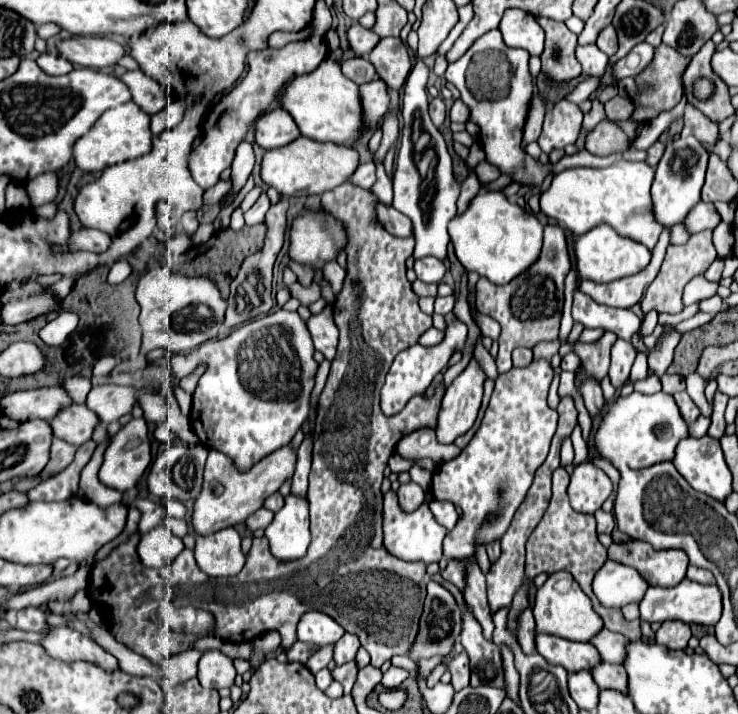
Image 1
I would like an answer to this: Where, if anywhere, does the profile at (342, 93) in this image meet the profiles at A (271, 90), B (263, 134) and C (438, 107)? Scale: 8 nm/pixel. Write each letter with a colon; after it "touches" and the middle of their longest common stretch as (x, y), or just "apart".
A: touches (301, 74)
B: touches (293, 119)
C: apart

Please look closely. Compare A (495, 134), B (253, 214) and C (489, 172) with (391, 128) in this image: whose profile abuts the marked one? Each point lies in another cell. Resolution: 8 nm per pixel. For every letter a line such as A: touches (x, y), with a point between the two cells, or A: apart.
A: apart
B: apart
C: apart

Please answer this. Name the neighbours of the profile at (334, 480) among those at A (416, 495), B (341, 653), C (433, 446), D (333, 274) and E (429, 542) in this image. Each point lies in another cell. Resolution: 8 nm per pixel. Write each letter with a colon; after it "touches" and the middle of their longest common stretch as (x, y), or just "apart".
A: apart
B: touches (356, 636)
C: touches (411, 433)
D: touches (343, 284)
E: touches (385, 545)

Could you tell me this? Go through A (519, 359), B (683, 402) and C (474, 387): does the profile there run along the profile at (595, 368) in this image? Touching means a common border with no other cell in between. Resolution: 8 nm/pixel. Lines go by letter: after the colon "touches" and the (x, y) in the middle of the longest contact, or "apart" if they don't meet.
A: apart
B: apart
C: apart

